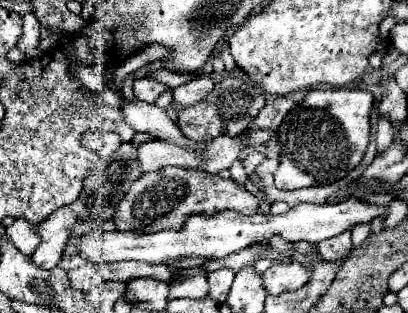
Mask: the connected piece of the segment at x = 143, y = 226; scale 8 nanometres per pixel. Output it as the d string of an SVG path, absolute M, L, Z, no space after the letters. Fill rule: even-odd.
M164 167L152 173L144 173L136 183L132 183L128 195L124 195L124 199L120 201L120 207L116 209L114 219L109 220L114 221L120 231L156 233L162 229L180 227L180 223L184 223L184 219L188 219L190 215L196 215L196 213L212 215L212 211L222 211L222 209L234 209L244 215L254 215L260 211L260 205L258 205L258 199L250 191L238 187L232 179L222 179L218 175L204 175L202 171L192 171L192 169L182 169L182 167Z

